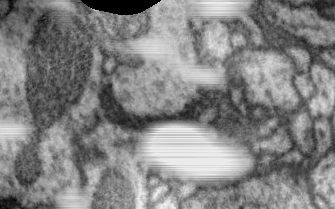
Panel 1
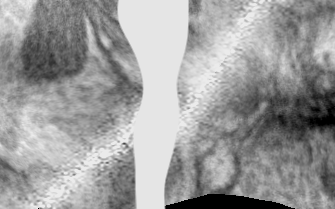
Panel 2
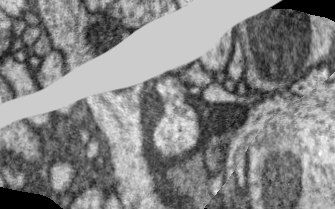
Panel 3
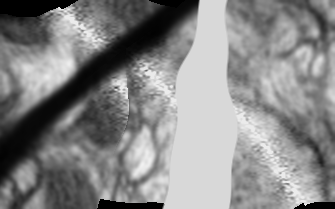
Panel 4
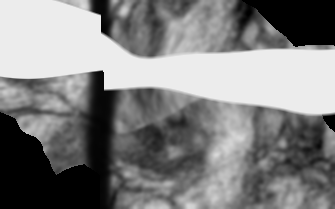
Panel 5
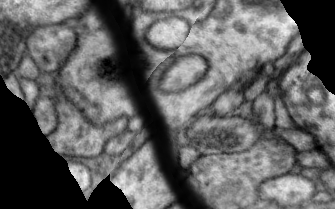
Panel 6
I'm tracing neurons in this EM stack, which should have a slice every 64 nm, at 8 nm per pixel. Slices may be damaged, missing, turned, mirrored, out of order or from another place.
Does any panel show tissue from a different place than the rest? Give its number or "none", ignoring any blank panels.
6

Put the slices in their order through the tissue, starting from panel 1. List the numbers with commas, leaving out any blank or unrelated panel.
1, 2, 5, 4, 3

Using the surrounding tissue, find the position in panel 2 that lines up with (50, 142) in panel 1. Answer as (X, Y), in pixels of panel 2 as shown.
(30, 108)

